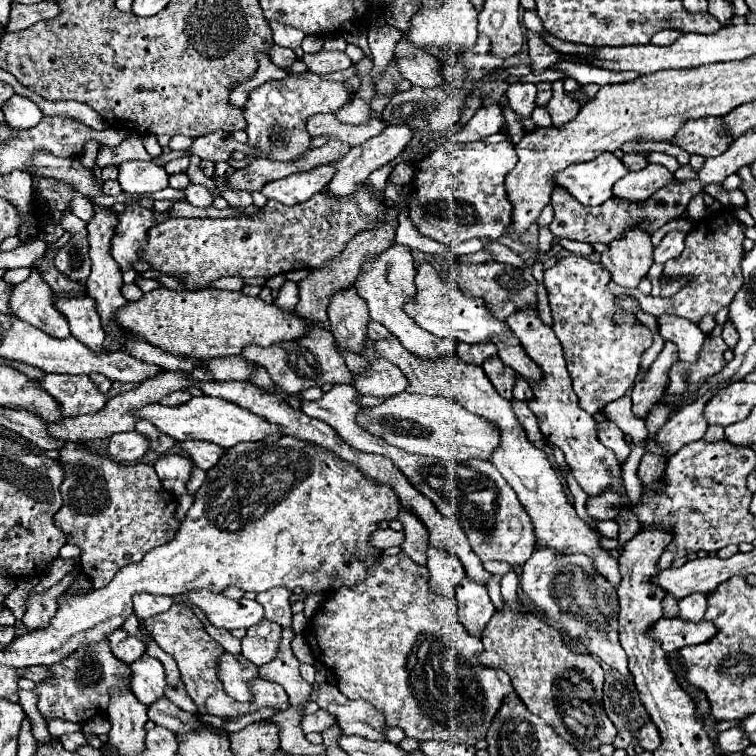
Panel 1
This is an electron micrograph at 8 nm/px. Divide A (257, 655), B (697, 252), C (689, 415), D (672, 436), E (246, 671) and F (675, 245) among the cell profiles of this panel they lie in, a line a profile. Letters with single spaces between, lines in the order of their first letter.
A
B
C D
E
F

